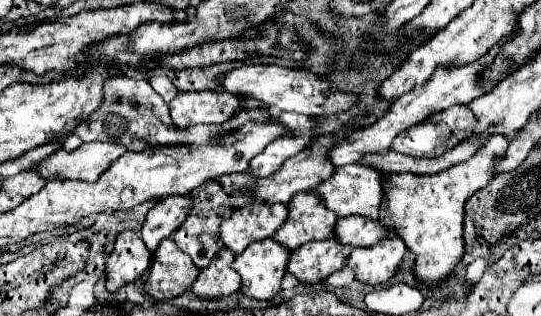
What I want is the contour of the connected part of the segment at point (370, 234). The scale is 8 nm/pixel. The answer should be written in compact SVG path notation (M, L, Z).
M350 215L338 219L336 223L336 239L352 247L372 247L388 235L388 227L384 227L380 221L374 223L372 219L364 219L364 215Z

